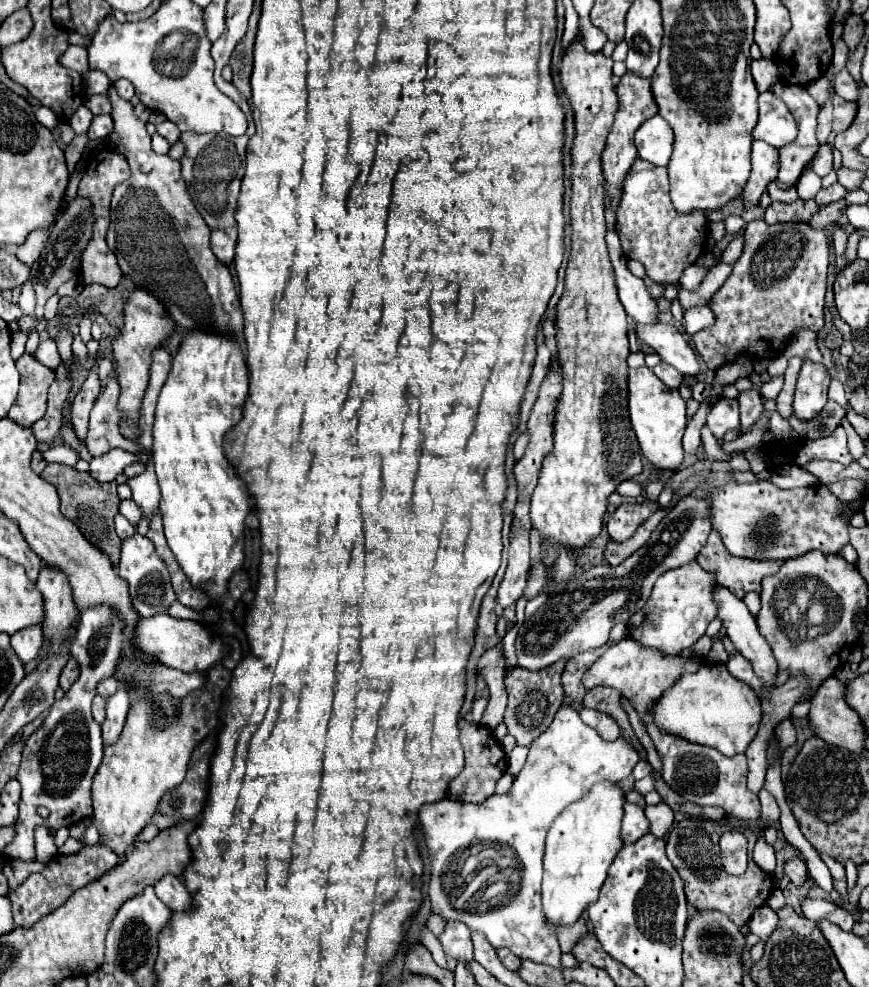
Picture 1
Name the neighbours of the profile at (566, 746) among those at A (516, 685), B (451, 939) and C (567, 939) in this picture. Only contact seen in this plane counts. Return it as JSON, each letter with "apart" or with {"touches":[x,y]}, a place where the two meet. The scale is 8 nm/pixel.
{"A":{"touches":[548,726]},"B":{"touches":[461,922]},"C":{"touches":[558,940]}}

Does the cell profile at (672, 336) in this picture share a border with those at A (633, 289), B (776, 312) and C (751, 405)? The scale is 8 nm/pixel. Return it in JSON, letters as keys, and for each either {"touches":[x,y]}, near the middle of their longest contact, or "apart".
{"A":{"touches":[643,323]},"B":{"touches":[697,354]},"C":"apart"}

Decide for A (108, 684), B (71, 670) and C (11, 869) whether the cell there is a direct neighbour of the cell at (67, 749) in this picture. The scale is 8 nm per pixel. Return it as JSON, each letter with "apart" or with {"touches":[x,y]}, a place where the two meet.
{"A":{"touches":[101,682]},"B":{"touches":[78,674]},"C":{"touches":[20,859]}}

